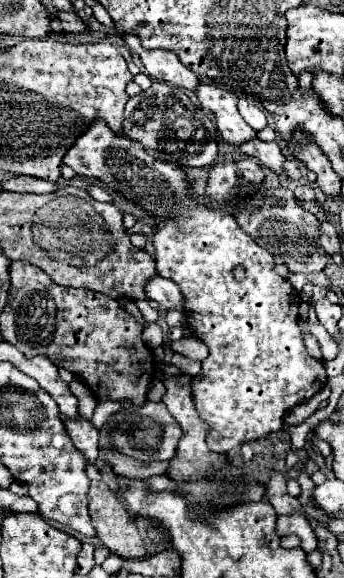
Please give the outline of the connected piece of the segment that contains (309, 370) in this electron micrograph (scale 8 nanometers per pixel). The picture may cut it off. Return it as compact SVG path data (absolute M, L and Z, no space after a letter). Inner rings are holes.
M102 120L94 122L88 132L76 140L62 162L70 166L78 176L100 180L110 190L122 192L126 198L134 200L160 218L154 224L156 236L152 236L156 248L156 270L162 278L170 278L180 286L186 298L184 312L188 316L188 324L194 328L196 338L200 338L210 350L208 358L202 362L200 374L194 376L192 384L196 408L200 416L210 424L210 434L206 438L210 450L228 452L238 444L252 442L280 430L286 410L310 400L326 386L328 378L324 364L306 352L300 328L296 324L300 304L298 292L286 278L272 270L272 254L260 248L248 234L244 234L232 216L208 210L202 204L190 200L188 180L178 164L168 164L148 156L140 144L124 136L120 138ZM238 264L246 270L246 278L240 282L230 272Z

